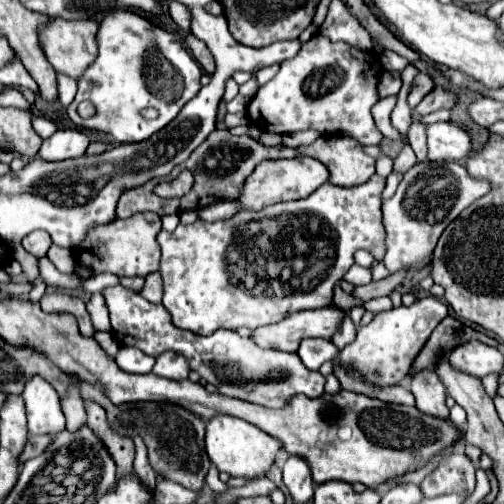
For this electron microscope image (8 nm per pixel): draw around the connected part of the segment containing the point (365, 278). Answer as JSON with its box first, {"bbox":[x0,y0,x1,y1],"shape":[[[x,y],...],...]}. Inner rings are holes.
{"bbox":[343,264,371,288],"shape":[[[353,264],[353,268],[343,276],[343,280],[351,282],[355,288],[363,286],[363,284],[369,284],[371,282],[371,268],[361,268],[361,266]]]}

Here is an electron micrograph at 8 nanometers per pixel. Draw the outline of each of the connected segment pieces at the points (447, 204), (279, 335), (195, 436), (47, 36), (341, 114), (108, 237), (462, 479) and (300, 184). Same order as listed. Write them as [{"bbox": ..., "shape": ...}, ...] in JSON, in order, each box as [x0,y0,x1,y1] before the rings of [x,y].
[{"bbox":[383,160,489,272],"shape":[[[427,160],[409,168],[397,192],[383,202],[383,226],[387,230],[387,254],[383,264],[387,270],[397,272],[401,268],[425,268],[441,232],[449,226],[449,222],[487,192],[489,184],[485,180],[469,178],[465,166],[457,162]]]},{"bbox":[253,306,345,352],"shape":[[[325,306],[317,310],[303,310],[283,318],[279,324],[253,330],[253,340],[263,348],[275,348],[283,352],[295,352],[305,338],[331,340],[341,328],[345,312],[337,306]]]},{"bbox":[81,384,209,490],"shape":[[[81,384],[81,396],[91,398],[101,404],[107,412],[109,424],[119,434],[141,434],[149,450],[149,462],[157,474],[165,474],[165,478],[183,484],[191,490],[201,490],[205,486],[205,476],[209,472],[209,456],[205,454],[205,422],[197,414],[187,408],[179,408],[179,404],[167,402],[131,402],[131,404],[113,404],[105,394],[95,390],[93,384]]]},{"bbox":[37,16,97,78],"shape":[[[53,16],[37,28],[37,34],[39,34],[39,44],[47,60],[51,62],[51,66],[57,72],[63,72],[71,78],[79,78],[81,70],[85,70],[85,66],[89,66],[97,56],[97,46],[95,46],[97,22],[95,20],[65,20],[61,16]]]},{"bbox":[247,34,383,144],"shape":[[[315,34],[299,54],[281,62],[281,68],[273,80],[259,88],[257,96],[247,106],[249,120],[265,132],[293,134],[299,130],[319,130],[321,134],[347,132],[361,144],[379,144],[383,134],[377,130],[371,108],[379,100],[377,74],[381,64],[377,56],[361,52],[343,42],[331,42],[329,38]]]},{"bbox":[73,212,161,276],"shape":[[[153,212],[135,214],[133,218],[125,220],[115,218],[105,226],[93,228],[87,234],[85,242],[77,246],[77,250],[73,250],[73,258],[83,266],[87,266],[93,274],[107,270],[117,276],[147,276],[159,268],[161,250],[155,240],[159,230],[161,230],[161,218]]]},{"bbox":[419,454,475,496],"shape":[[[451,454],[419,484],[423,496],[451,494],[453,490],[475,488],[475,466],[465,454]]]},{"bbox":[241,156,329,210],"shape":[[[299,156],[293,160],[279,160],[279,162],[261,162],[253,174],[245,180],[243,194],[241,194],[241,210],[261,210],[275,202],[287,200],[301,200],[313,194],[321,184],[329,182],[329,170],[315,158]]]}]

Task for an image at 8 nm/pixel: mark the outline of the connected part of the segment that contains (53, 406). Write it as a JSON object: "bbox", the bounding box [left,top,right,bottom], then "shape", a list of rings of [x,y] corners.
{"bbox":[23,378,65,434],"shape":[[[33,378],[27,382],[23,400],[29,434],[57,434],[65,428],[65,416],[61,412],[59,396],[43,378]]]}

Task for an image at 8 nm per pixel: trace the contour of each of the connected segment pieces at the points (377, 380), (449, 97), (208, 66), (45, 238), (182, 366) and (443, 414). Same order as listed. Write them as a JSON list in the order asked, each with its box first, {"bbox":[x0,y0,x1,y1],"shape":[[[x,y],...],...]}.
[{"bbox":[339,298,447,386],"shape":[[[421,298],[411,306],[399,306],[385,312],[375,314],[375,318],[357,330],[357,338],[353,344],[347,346],[347,350],[339,352],[339,362],[347,368],[349,362],[365,374],[365,380],[377,384],[377,386],[391,386],[399,384],[405,374],[409,374],[409,362],[417,356],[417,350],[427,342],[429,334],[435,330],[435,326],[447,316],[447,306],[433,298]]]},{"bbox":[417,88,453,114],"shape":[[[435,88],[433,92],[429,92],[419,104],[417,104],[417,112],[419,114],[429,114],[429,112],[435,112],[439,108],[451,108],[453,104],[453,94],[449,90],[443,90],[443,88]]]},{"bbox":[185,36,215,74],"shape":[[[187,36],[185,40],[193,52],[193,58],[205,68],[207,74],[213,74],[215,72],[215,60],[213,60],[213,54],[209,52],[209,48],[201,40],[195,40],[193,36]]]},{"bbox":[21,232,51,258],"shape":[[[31,232],[31,234],[27,234],[27,236],[23,238],[21,244],[23,244],[23,248],[25,248],[27,252],[43,258],[43,256],[47,254],[49,246],[51,246],[51,238],[49,238],[49,234],[45,234],[45,232]]]},{"bbox":[153,352,189,380],"shape":[[[169,352],[169,354],[161,354],[153,366],[153,374],[161,376],[161,378],[169,378],[169,380],[185,380],[189,376],[189,366],[185,362],[185,358]]]},{"bbox":[411,370,449,420],"shape":[[[427,370],[425,374],[417,374],[417,378],[411,380],[411,392],[417,400],[417,410],[433,418],[449,420],[449,408],[445,406],[447,388],[437,378],[437,374],[427,372]]]}]

